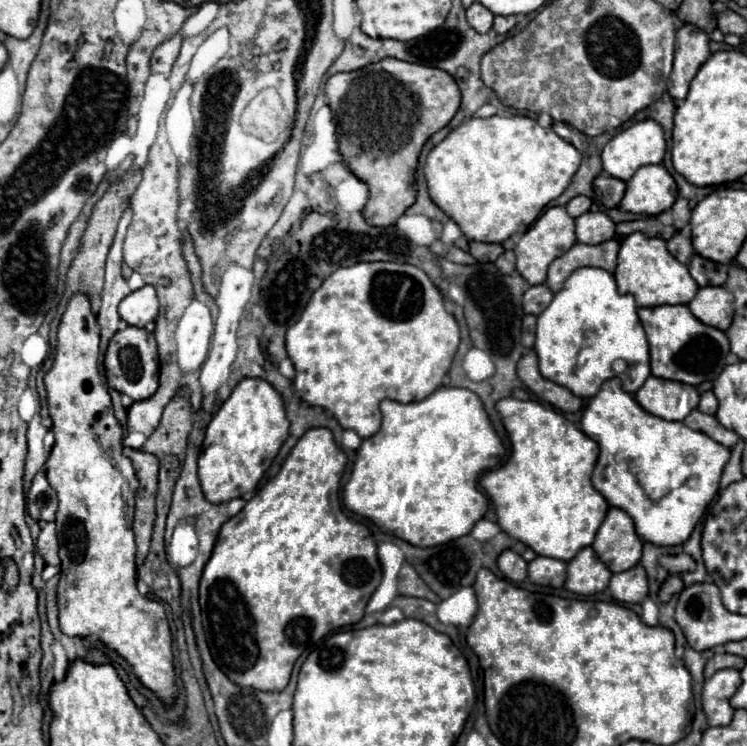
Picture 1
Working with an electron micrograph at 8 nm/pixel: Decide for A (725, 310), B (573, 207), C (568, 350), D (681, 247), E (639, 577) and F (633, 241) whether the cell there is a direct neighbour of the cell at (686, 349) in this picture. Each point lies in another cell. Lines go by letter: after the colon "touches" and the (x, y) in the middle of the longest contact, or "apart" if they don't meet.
A: touches (702, 321)
B: apart
C: touches (646, 339)
D: apart
E: apart
F: touches (662, 305)

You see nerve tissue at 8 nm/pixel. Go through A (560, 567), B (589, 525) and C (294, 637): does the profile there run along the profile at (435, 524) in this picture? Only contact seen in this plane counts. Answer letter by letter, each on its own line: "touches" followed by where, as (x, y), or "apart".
A: apart
B: touches (479, 483)
C: touches (340, 498)

